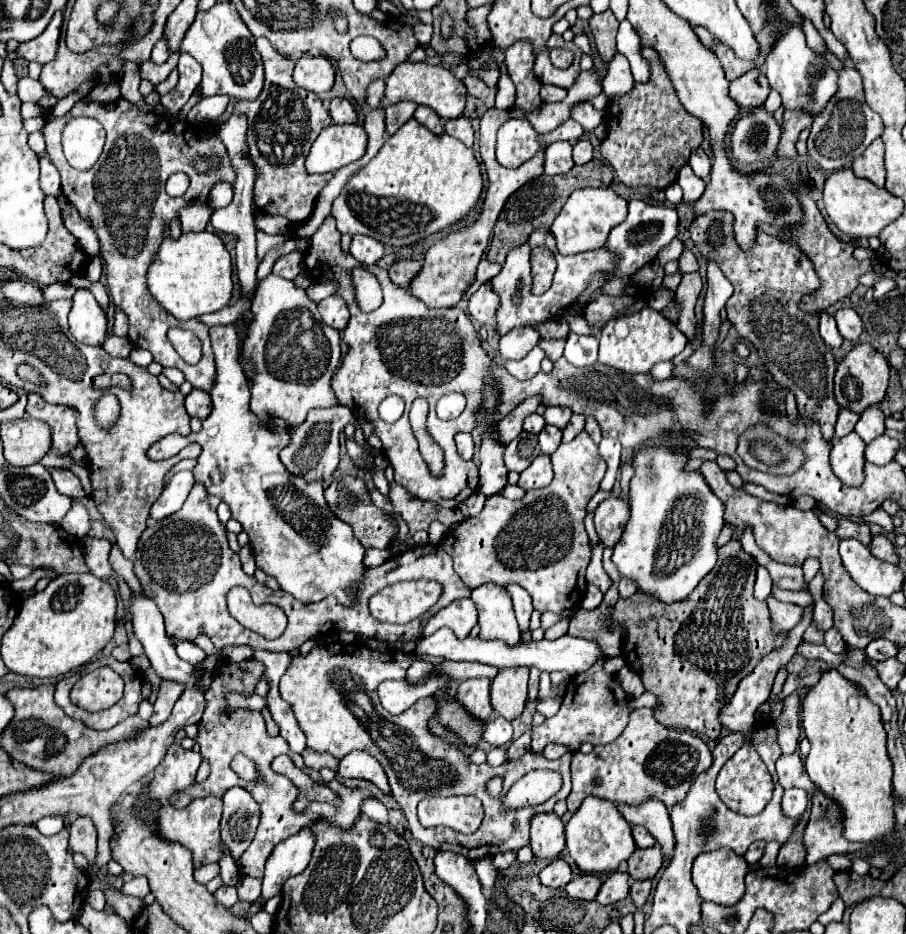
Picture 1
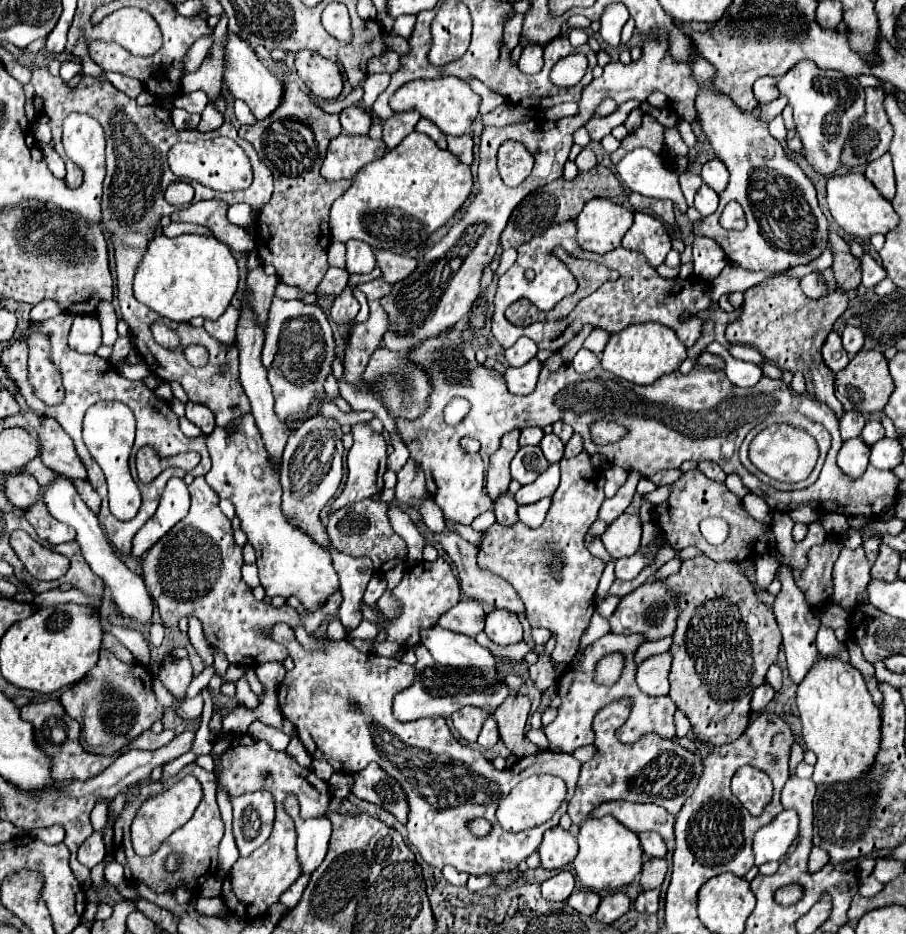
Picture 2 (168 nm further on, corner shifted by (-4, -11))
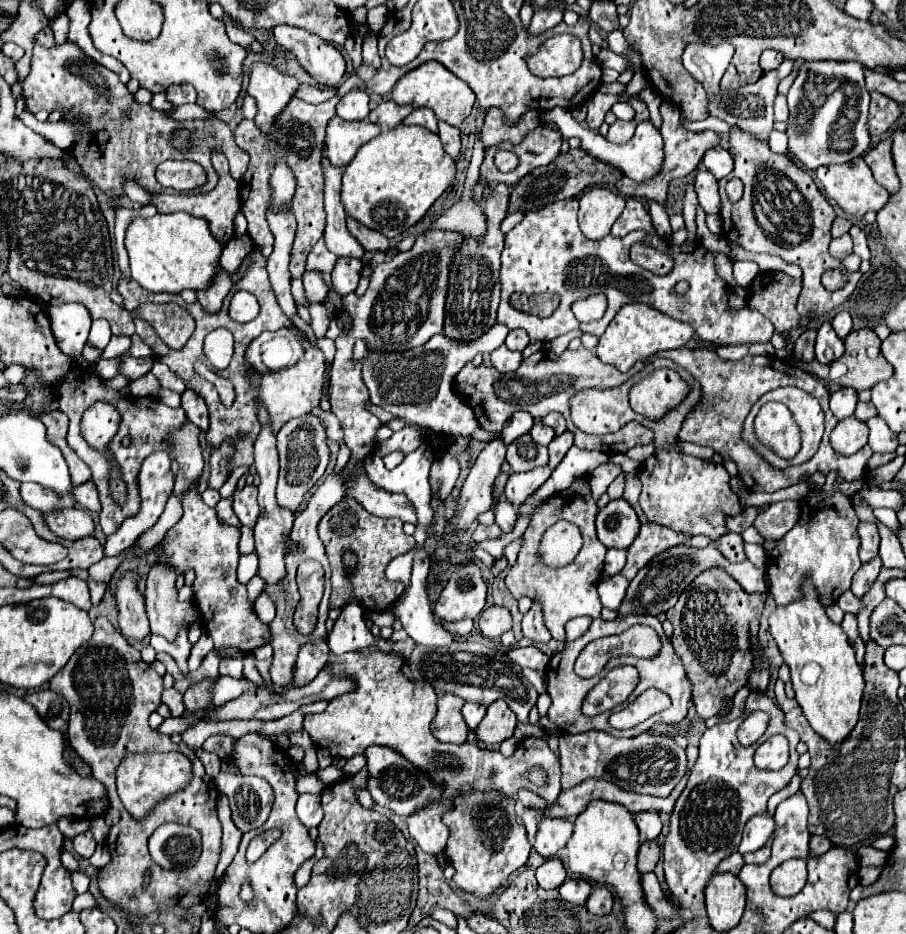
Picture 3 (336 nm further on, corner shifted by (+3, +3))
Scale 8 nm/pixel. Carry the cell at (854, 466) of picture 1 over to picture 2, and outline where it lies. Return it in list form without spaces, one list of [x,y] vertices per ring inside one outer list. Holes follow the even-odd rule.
[[[862,437],[844,441],[844,445],[838,453],[838,467],[842,469],[842,473],[852,479],[864,475],[864,471],[868,467],[868,451],[870,451],[870,447],[862,441]]]

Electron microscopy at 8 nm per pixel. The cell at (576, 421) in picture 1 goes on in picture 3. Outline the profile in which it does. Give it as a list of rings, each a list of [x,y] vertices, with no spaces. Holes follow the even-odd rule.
[[[565,431],[563,435],[555,437],[551,443],[549,443],[549,467],[555,469],[561,459],[565,457],[565,453],[571,449],[573,445],[573,433],[571,431]]]

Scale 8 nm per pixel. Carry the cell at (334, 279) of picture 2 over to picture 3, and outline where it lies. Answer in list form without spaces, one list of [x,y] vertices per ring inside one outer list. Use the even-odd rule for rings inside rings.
[[[307,271],[303,275],[303,283],[305,283],[305,299],[307,303],[323,303],[327,299],[327,285],[323,283],[323,277],[319,271]]]

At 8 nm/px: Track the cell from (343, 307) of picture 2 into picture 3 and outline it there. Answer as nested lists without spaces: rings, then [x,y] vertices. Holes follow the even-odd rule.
[[[339,257],[333,269],[333,291],[339,295],[353,293],[361,277],[363,261],[355,257]]]

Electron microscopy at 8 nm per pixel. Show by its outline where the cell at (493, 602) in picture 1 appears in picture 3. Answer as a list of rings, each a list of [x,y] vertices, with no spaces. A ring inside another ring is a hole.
[[[489,607],[479,615],[479,629],[483,637],[497,639],[511,629],[511,613],[505,607]]]

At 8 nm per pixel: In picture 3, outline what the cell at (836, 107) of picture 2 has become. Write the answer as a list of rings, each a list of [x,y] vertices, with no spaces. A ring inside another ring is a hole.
[[[805,61],[795,83],[787,93],[789,101],[789,153],[797,157],[805,169],[819,169],[829,163],[847,163],[863,157],[871,145],[869,135],[869,101],[865,89],[863,65],[837,61]]]

